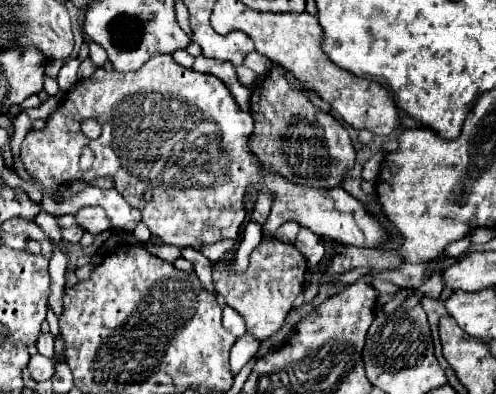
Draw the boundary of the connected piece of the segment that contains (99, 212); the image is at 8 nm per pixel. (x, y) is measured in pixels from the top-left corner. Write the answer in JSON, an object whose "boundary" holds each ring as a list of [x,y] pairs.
{"boundary":[[[92,206],[80,208],[80,210],[76,212],[76,222],[78,222],[84,230],[88,230],[88,232],[92,232],[92,234],[100,234],[100,232],[112,228],[112,224],[110,224],[110,220],[106,218],[104,210],[102,210],[102,208],[92,208]]]}

